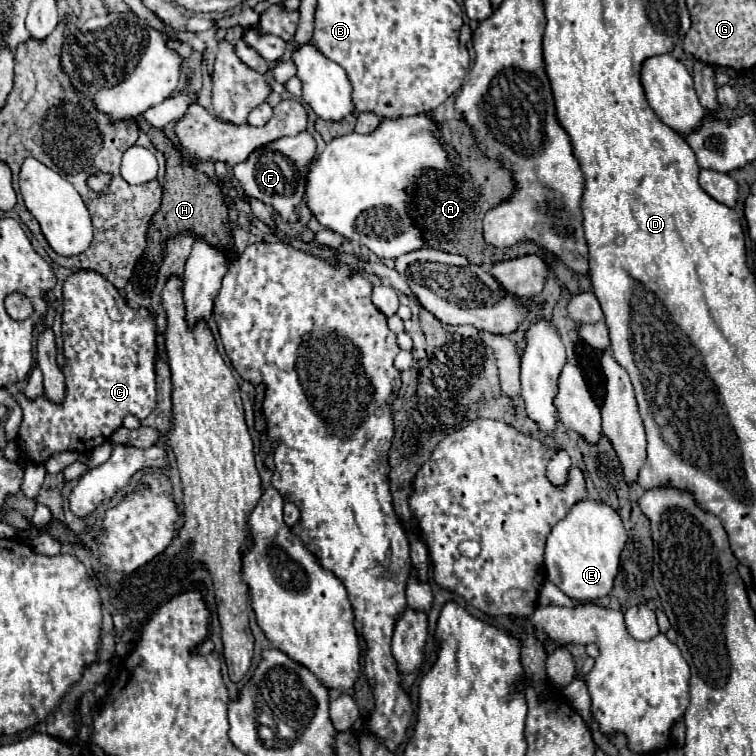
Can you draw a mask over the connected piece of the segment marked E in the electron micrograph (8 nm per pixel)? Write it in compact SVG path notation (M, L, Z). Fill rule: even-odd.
M583 500L553 526L545 548L545 574L561 592L579 604L591 604L607 596L619 570L619 554L627 542L621 518L607 504Z

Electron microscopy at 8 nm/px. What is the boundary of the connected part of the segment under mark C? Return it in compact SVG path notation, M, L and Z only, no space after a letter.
M77 270L63 282L63 356L65 362L61 372L65 376L65 398L55 404L47 400L45 394L35 400L27 398L23 392L13 394L15 402L23 410L23 420L17 434L19 456L31 464L45 464L53 454L59 452L91 452L95 446L105 444L111 434L121 428L123 418L133 414L143 420L155 408L155 314L149 308L129 308L117 288L105 280L99 272Z

